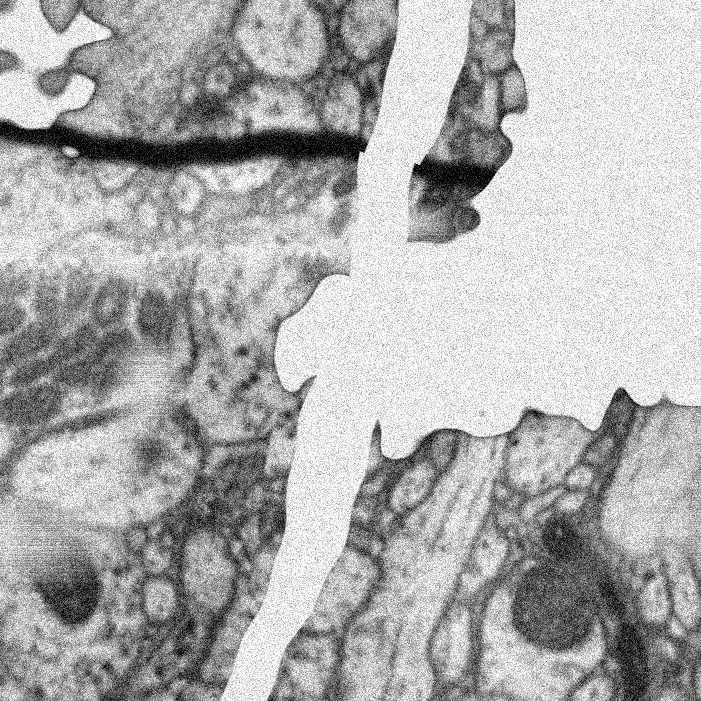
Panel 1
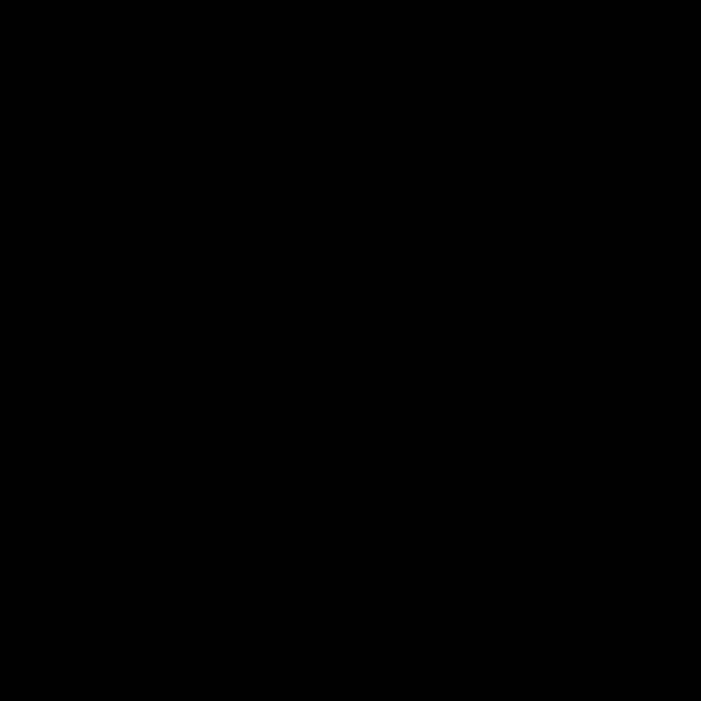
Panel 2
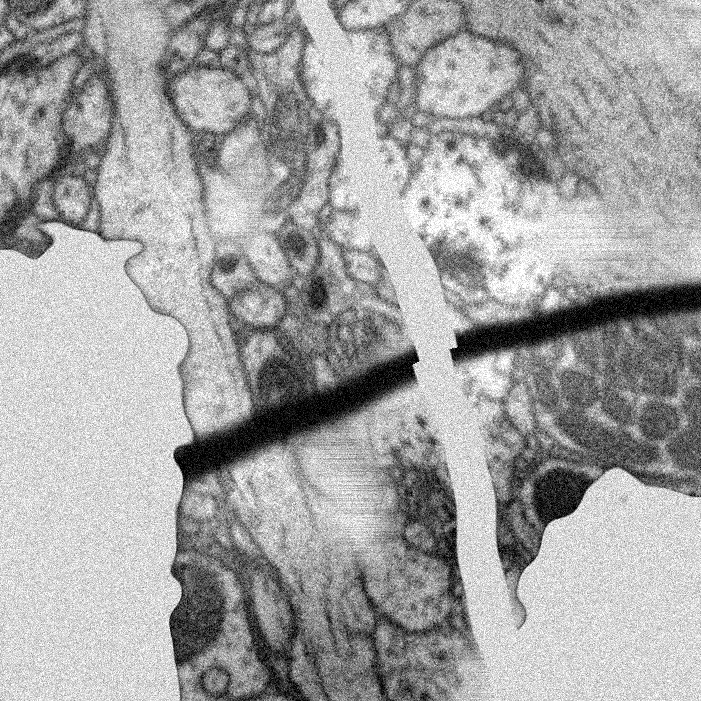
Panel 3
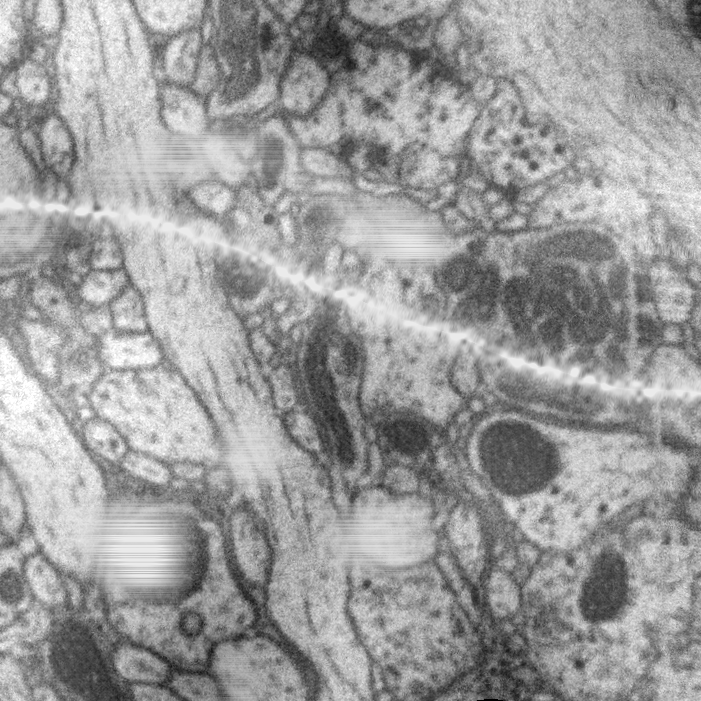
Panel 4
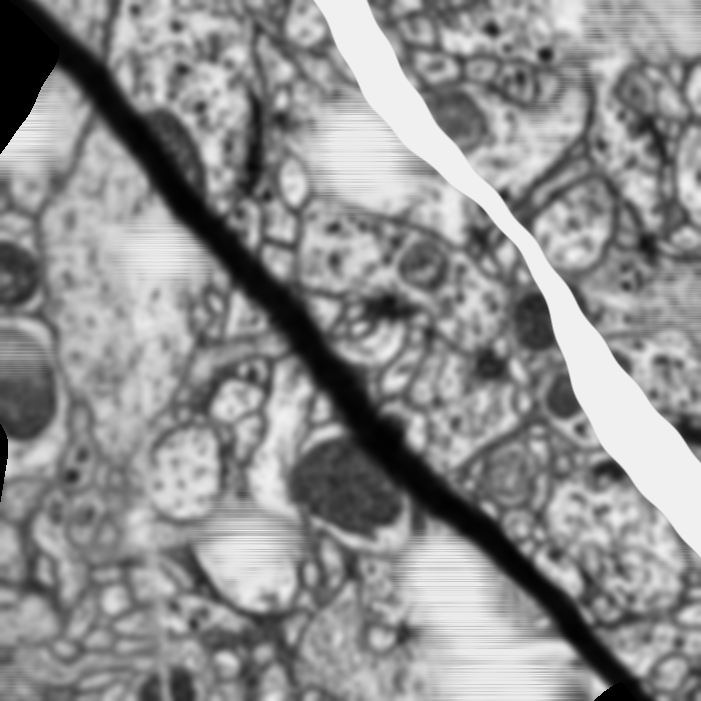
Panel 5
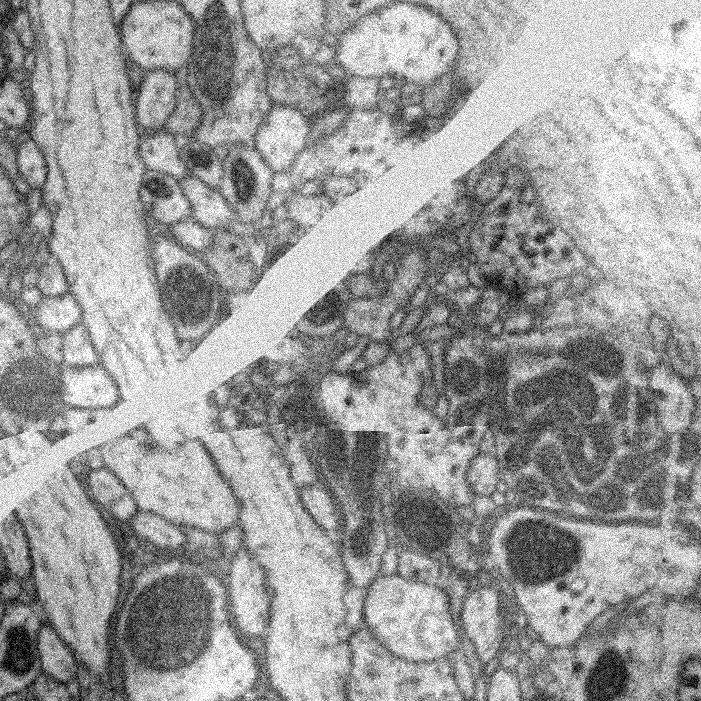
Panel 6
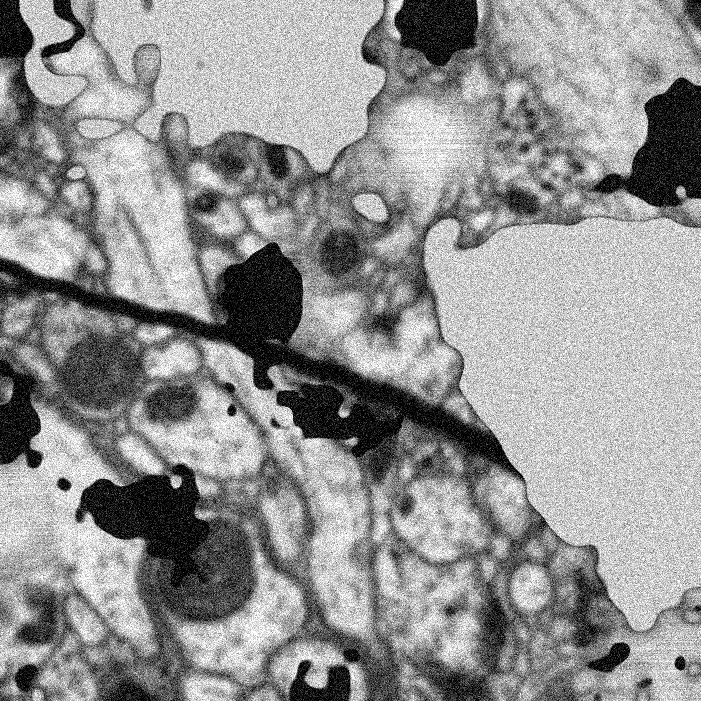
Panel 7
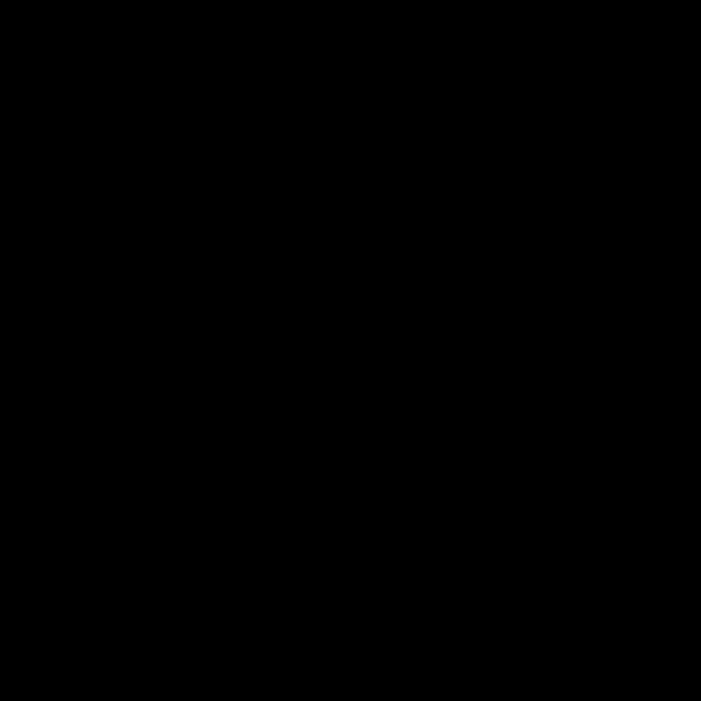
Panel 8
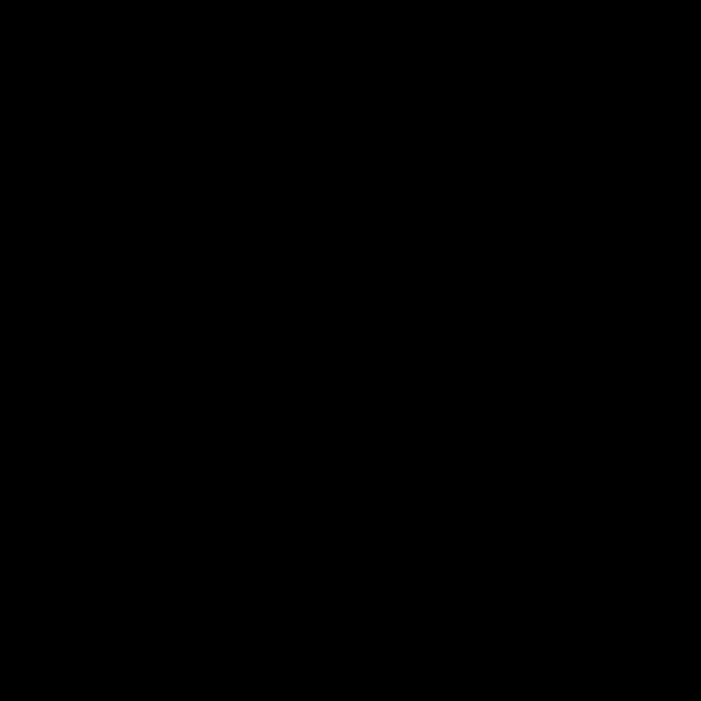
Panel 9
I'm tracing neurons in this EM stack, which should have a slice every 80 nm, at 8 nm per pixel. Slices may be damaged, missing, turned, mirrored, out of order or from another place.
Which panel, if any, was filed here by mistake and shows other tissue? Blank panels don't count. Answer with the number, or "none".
5

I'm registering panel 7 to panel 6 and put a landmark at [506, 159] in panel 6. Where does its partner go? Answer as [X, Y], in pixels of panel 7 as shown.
[501, 78]

